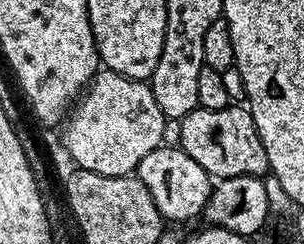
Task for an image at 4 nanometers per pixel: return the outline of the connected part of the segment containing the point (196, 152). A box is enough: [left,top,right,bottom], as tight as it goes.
[177,106,270,180]

